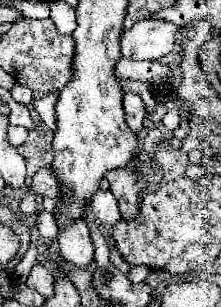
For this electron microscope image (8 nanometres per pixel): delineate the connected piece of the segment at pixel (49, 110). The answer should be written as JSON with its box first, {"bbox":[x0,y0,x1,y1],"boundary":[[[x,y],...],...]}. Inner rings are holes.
{"bbox":[33,94,57,132],"boundary":[[[47,94],[47,96],[41,96],[33,102],[33,108],[39,112],[41,120],[55,132],[55,102],[57,102],[57,94]]]}

